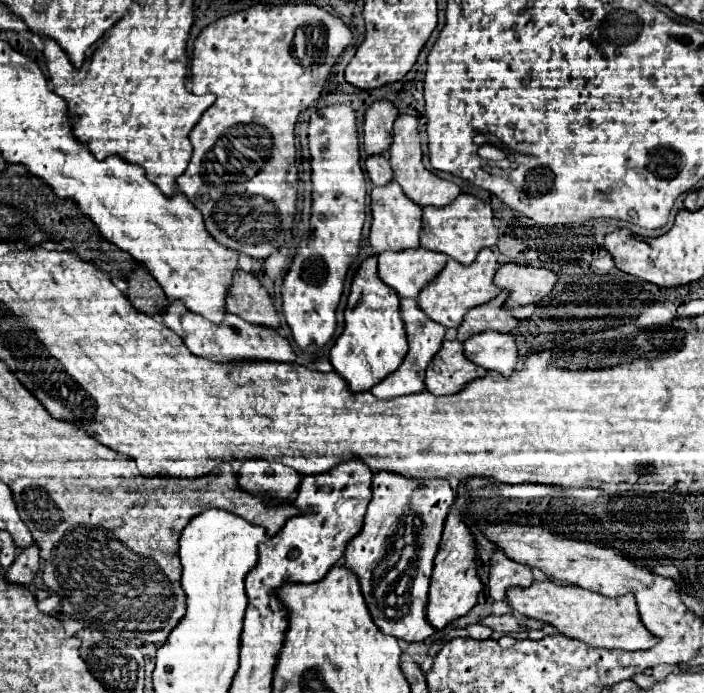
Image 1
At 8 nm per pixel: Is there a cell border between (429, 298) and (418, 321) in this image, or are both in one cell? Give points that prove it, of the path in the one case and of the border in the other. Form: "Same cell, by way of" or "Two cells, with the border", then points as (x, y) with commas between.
Two cells, with the border (416, 300), (418, 305), (424, 310), (424, 313), (432, 321), (436, 321), (436, 323), (447, 328)

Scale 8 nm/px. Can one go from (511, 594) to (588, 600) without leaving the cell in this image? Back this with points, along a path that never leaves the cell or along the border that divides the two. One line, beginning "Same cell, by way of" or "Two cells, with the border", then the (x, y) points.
Same cell, by way of (566, 610), (583, 602)

